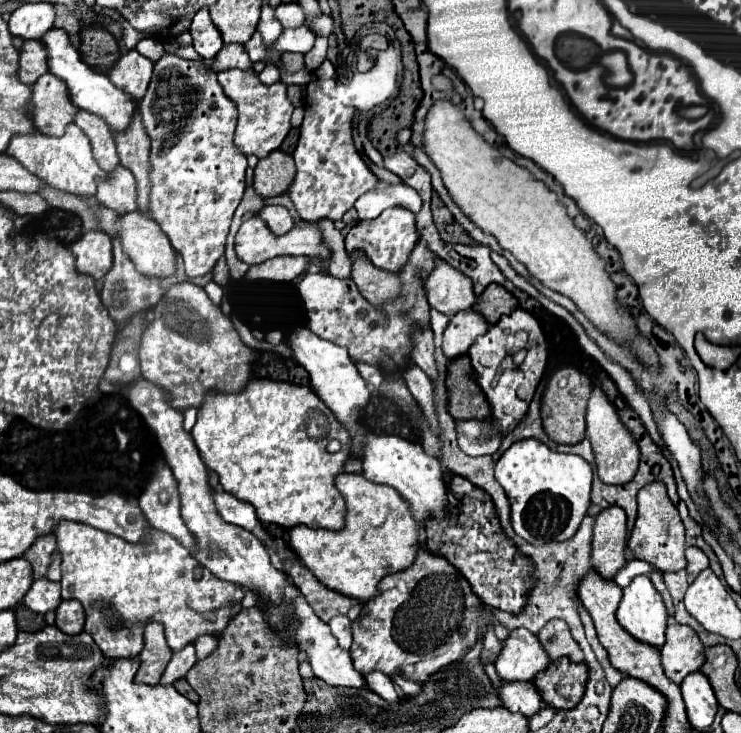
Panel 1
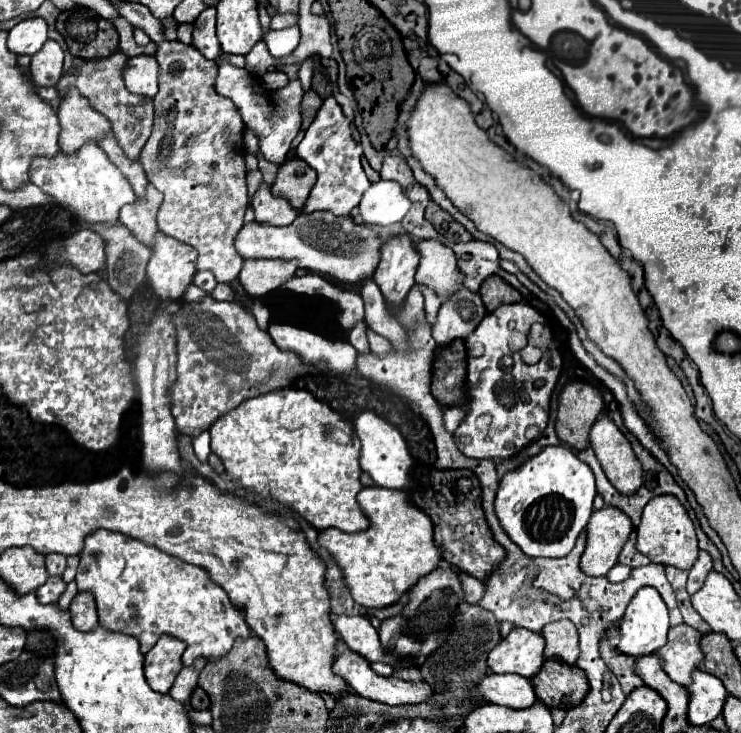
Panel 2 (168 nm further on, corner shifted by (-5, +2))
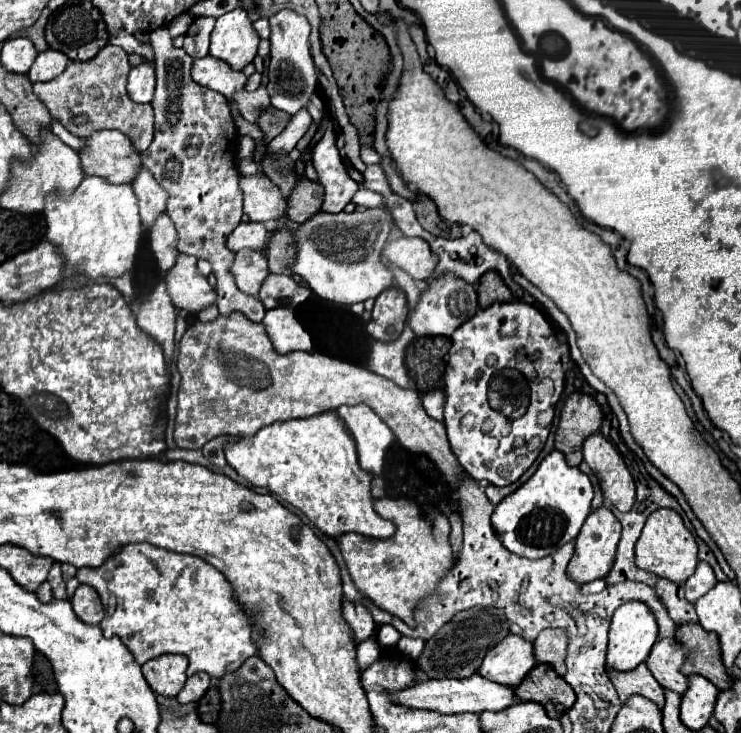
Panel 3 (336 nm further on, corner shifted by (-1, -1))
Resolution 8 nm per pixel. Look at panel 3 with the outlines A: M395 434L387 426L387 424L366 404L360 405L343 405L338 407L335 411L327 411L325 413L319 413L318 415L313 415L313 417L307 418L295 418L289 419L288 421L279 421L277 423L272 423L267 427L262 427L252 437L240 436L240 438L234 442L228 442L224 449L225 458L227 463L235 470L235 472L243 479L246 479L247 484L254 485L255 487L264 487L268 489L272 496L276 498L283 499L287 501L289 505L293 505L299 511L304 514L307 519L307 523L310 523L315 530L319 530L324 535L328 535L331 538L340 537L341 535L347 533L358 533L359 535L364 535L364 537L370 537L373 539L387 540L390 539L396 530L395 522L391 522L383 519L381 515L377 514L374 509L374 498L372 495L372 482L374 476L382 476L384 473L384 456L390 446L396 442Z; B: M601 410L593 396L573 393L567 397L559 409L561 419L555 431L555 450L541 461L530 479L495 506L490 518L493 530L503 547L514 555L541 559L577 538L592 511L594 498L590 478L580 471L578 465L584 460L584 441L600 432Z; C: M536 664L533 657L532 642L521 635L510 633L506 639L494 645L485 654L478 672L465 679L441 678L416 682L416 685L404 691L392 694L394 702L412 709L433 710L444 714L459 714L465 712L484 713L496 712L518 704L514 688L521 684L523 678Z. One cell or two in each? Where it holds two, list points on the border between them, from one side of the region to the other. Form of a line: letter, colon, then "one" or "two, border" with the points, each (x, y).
A: two, border (335, 411), (355, 443), (358, 463), (374, 475)
B: two, border (555, 450), (558, 450), (571, 466), (577, 467)
C: two, border (477, 672), (490, 680), (513, 688)

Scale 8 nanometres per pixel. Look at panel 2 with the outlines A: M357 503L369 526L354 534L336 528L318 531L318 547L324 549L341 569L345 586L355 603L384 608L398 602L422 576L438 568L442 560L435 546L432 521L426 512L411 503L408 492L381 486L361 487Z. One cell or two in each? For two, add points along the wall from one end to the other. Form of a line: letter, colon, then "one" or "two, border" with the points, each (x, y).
A: one

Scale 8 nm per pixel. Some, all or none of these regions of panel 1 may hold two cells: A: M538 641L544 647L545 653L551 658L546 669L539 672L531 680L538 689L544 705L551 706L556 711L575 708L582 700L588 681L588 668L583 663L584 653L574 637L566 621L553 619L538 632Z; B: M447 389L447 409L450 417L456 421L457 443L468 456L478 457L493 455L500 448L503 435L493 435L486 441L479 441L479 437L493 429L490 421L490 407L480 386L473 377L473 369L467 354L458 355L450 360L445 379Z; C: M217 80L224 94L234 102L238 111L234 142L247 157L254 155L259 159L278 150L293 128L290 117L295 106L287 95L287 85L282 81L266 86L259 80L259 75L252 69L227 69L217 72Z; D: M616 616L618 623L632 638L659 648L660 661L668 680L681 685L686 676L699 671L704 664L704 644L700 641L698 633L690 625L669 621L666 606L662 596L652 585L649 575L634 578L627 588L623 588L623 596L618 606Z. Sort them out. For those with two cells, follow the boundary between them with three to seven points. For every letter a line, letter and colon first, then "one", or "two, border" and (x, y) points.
A: two, border (551, 661), (564, 656), (571, 661), (582, 663)
B: two, border (489, 419), (470, 418), (456, 421)
C: one
D: two, border (669, 621), (666, 624), (664, 640), (660, 648)

